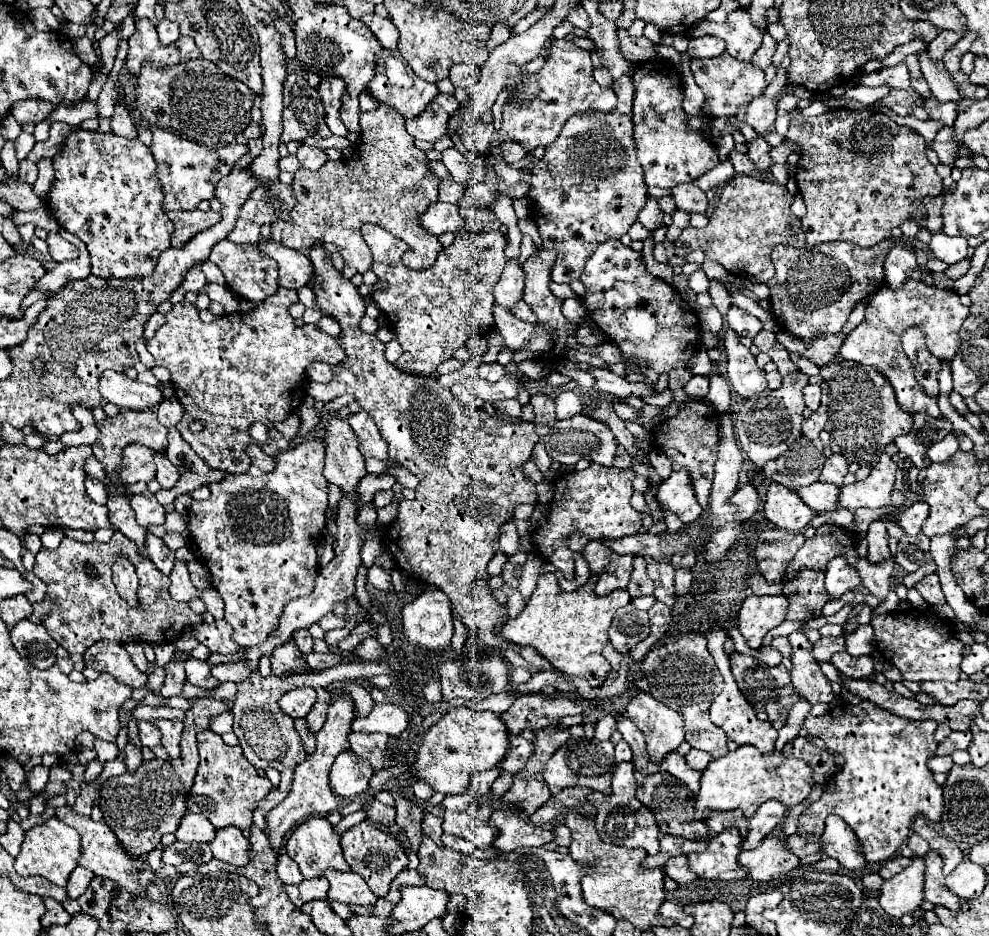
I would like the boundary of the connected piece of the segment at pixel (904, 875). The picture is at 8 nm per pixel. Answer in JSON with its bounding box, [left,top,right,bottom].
[879,857,925,917]

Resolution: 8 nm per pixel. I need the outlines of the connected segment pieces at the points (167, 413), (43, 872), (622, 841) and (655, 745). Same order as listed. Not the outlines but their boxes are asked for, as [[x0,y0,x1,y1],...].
[[155,397,183,427],[15,817,81,887],[587,763,659,855],[625,693,685,763]]

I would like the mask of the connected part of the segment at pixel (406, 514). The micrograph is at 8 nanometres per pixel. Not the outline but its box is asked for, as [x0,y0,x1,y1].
[307,243,555,671]

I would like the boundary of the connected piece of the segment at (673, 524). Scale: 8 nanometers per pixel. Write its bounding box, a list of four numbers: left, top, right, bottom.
[659,505,683,533]

